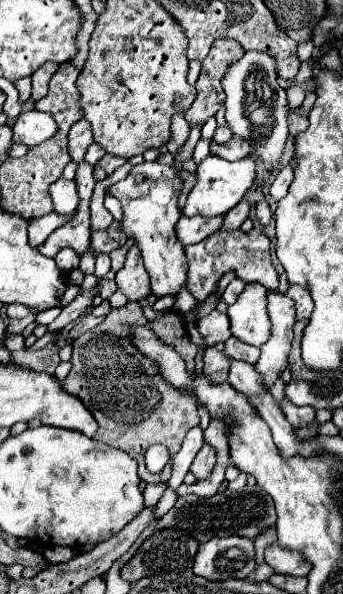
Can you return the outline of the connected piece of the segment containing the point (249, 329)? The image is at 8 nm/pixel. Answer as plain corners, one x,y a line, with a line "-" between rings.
246,285
238,301
228,307
226,315
230,319
230,331
242,343
262,347
270,339
266,295
268,291
264,287

